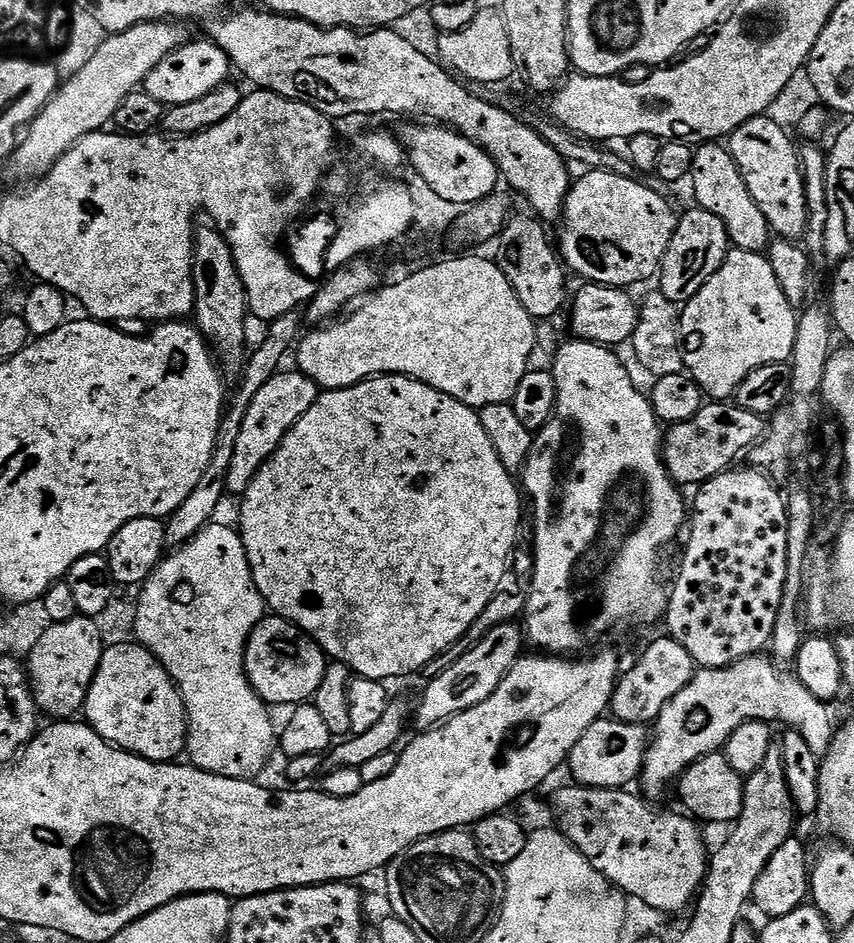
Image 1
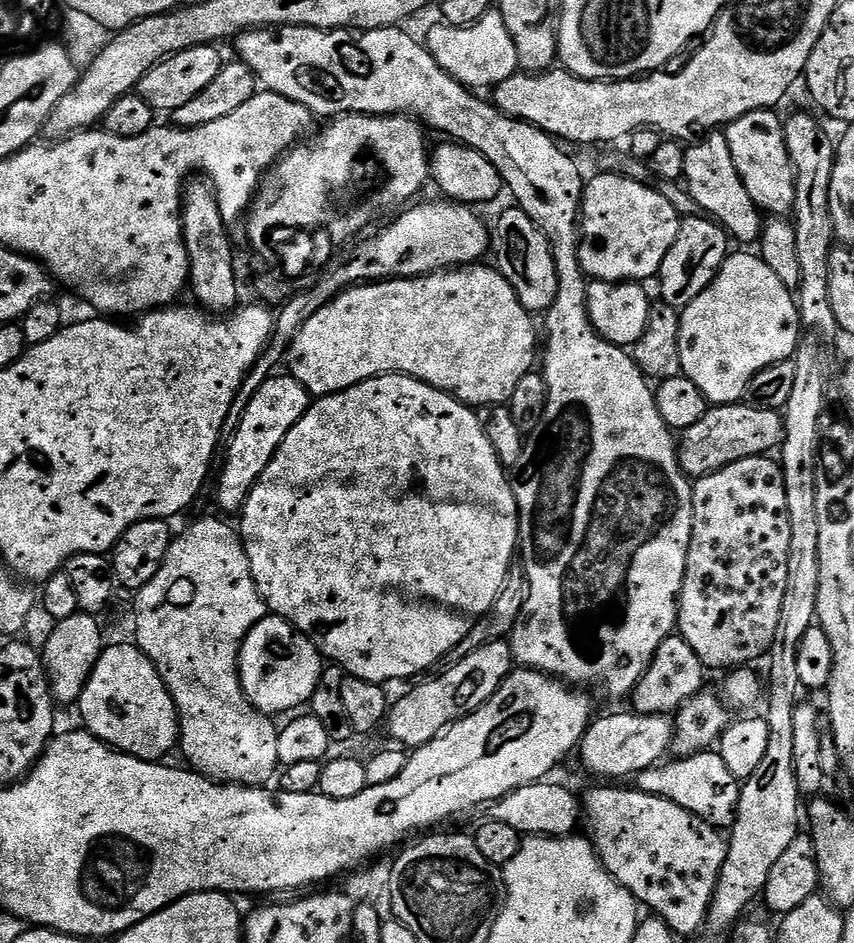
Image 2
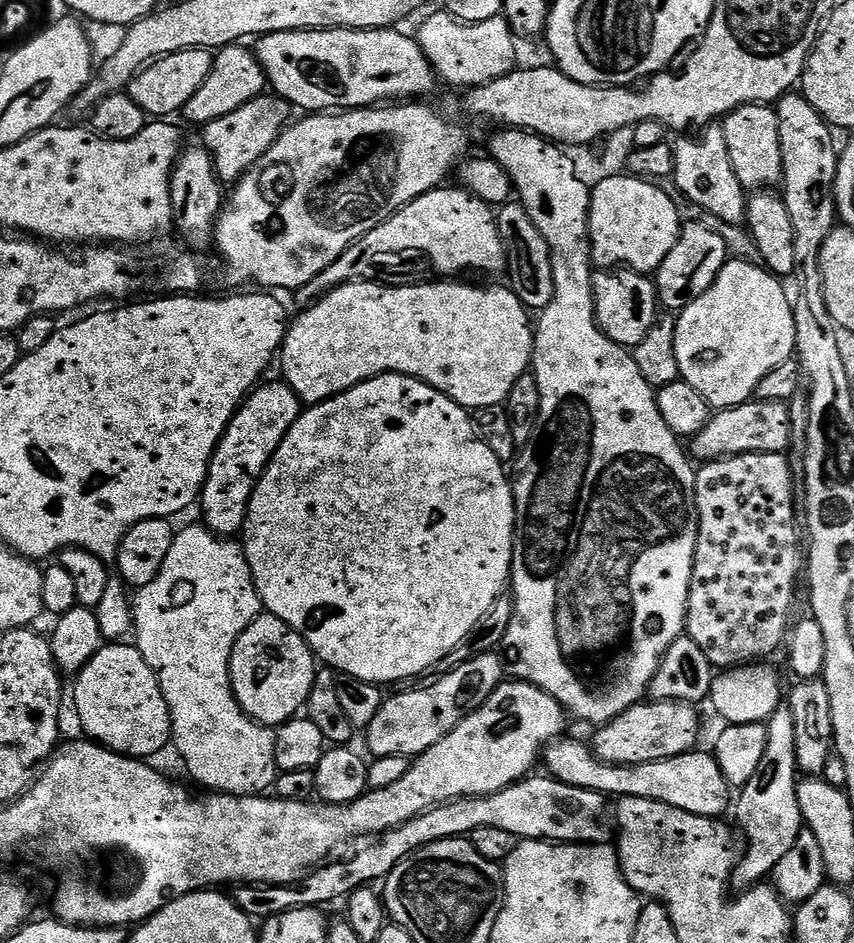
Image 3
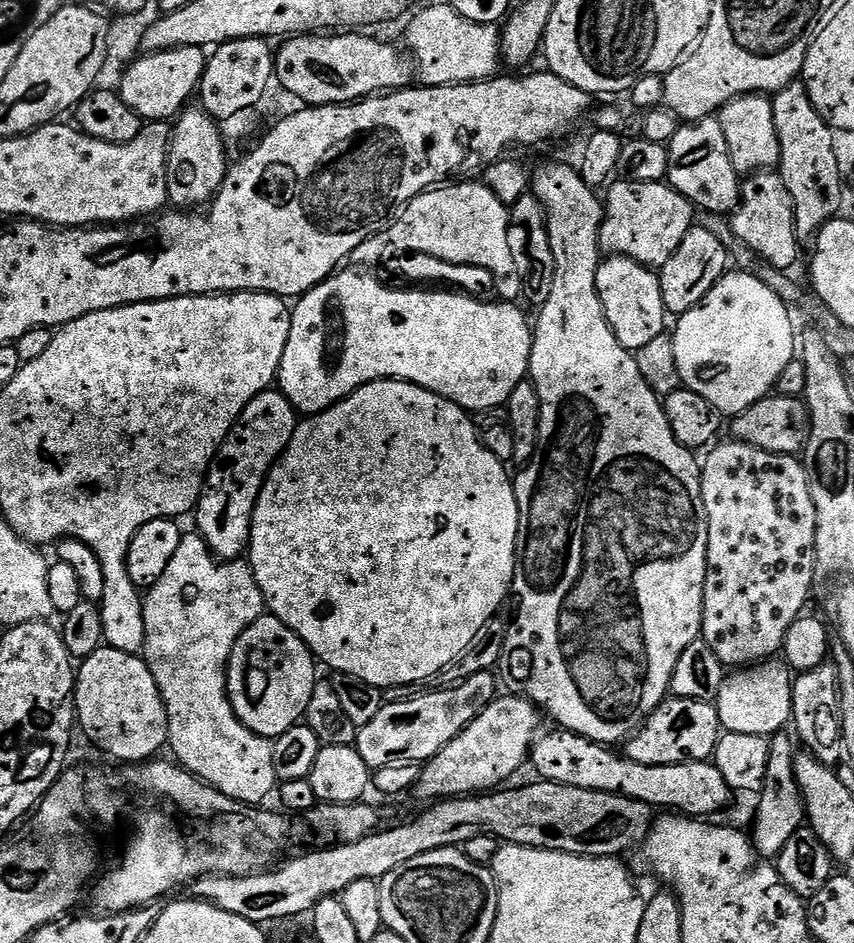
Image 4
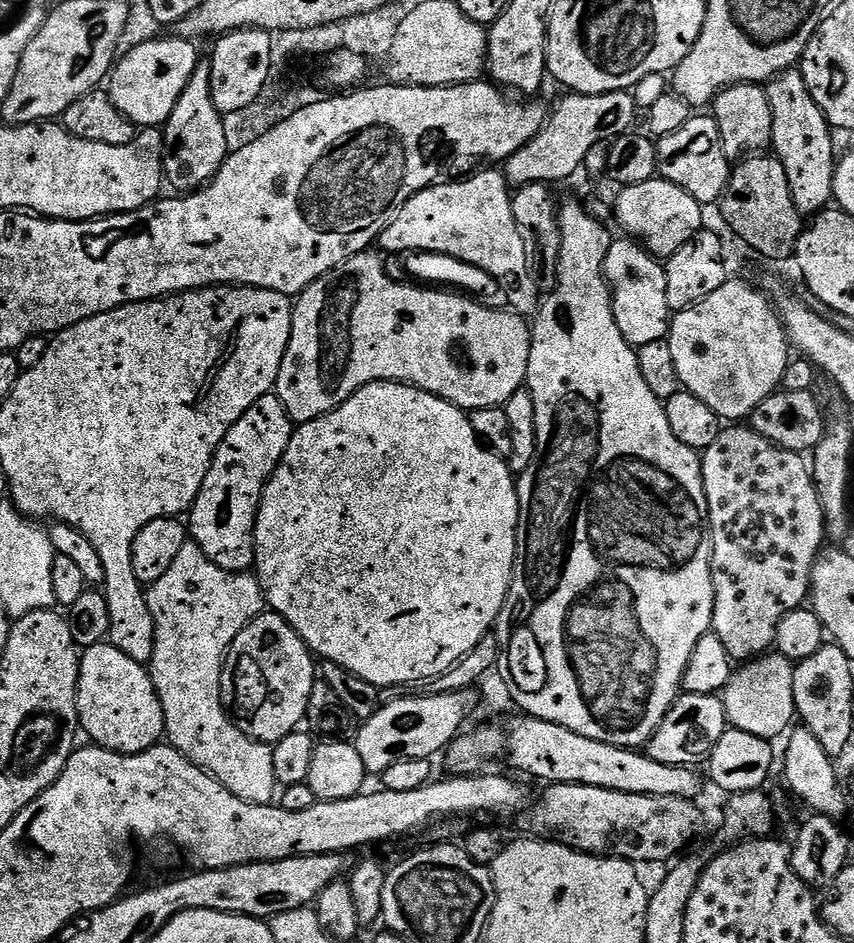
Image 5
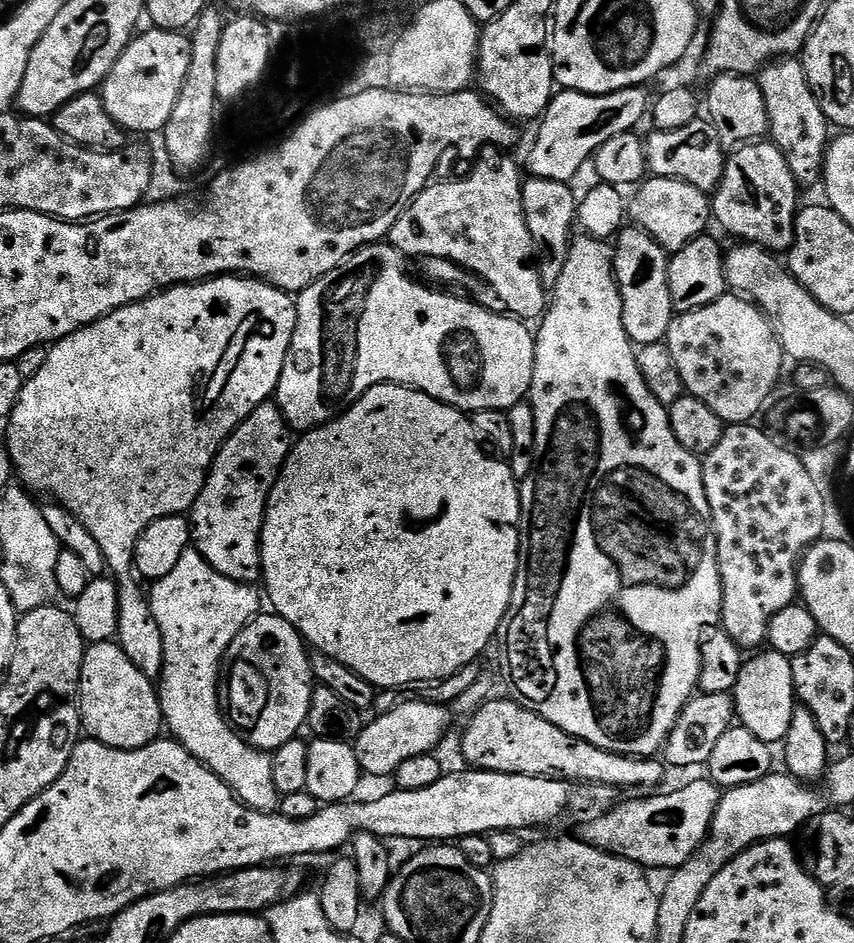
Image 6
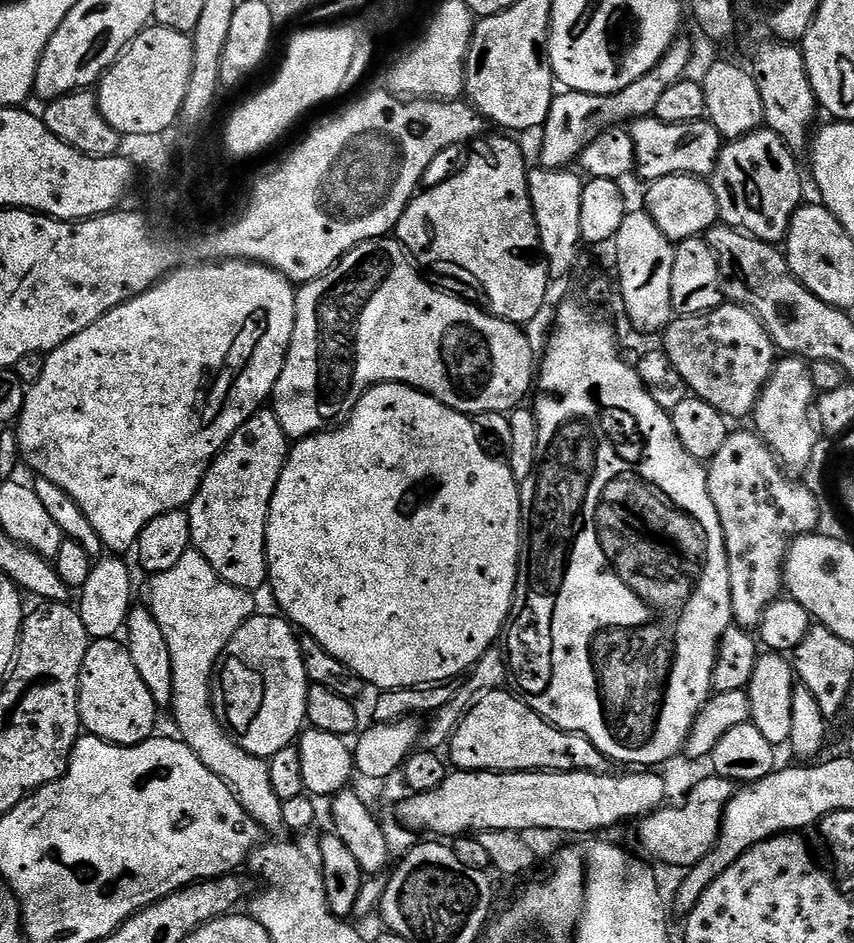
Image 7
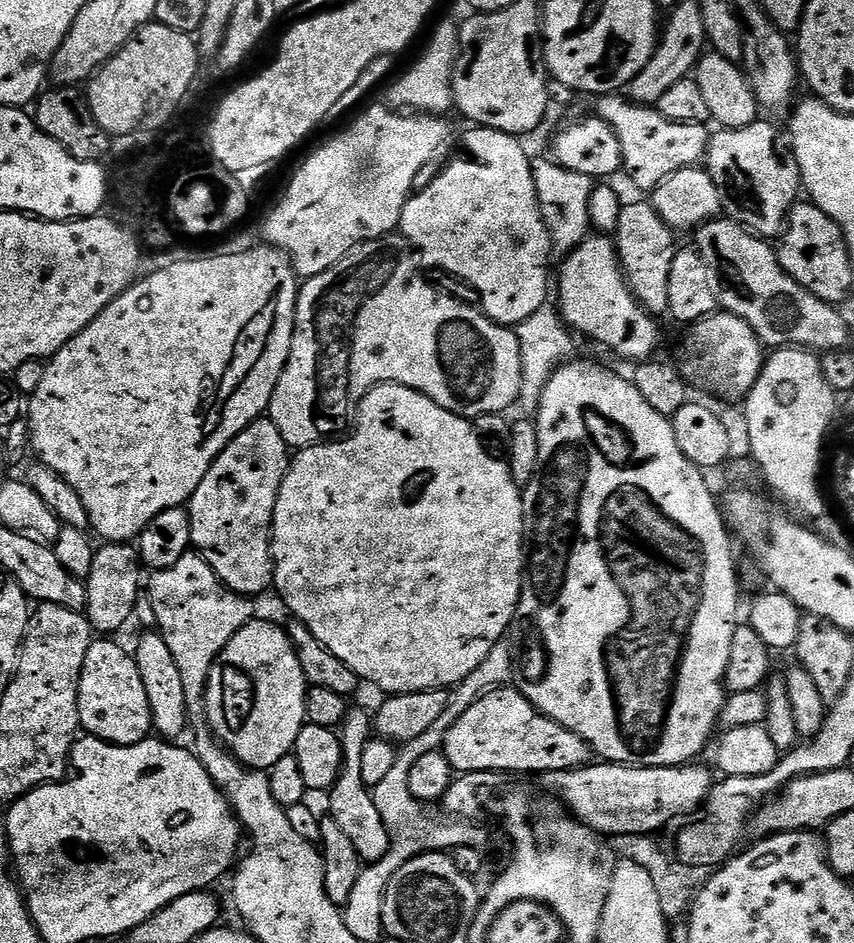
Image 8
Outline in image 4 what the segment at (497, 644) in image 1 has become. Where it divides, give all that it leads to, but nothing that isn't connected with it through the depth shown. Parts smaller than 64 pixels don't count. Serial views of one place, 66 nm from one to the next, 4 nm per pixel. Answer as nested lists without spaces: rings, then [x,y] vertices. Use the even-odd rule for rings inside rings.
[[[478,672],[453,683],[453,688],[444,688],[441,692],[424,692],[421,696],[412,696],[409,700],[396,700],[385,703],[382,710],[374,717],[374,722],[366,722],[356,733],[356,743],[354,745],[356,752],[362,754],[362,762],[373,770],[385,768],[391,764],[415,764],[417,762],[427,762],[433,760],[451,740],[459,734],[485,706],[491,704],[498,695],[498,680],[492,672]]]

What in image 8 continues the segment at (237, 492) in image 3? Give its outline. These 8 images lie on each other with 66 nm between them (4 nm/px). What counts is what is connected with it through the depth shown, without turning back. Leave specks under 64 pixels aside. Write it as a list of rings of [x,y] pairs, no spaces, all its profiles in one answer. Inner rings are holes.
[[[271,418],[258,419],[237,434],[224,447],[222,454],[218,454],[206,478],[202,478],[198,490],[194,490],[192,499],[186,505],[192,531],[192,548],[211,566],[224,586],[239,596],[256,598],[259,592],[267,588],[269,591],[273,583],[272,515],[289,463],[290,449],[282,434],[278,434],[278,426],[274,426]]]

